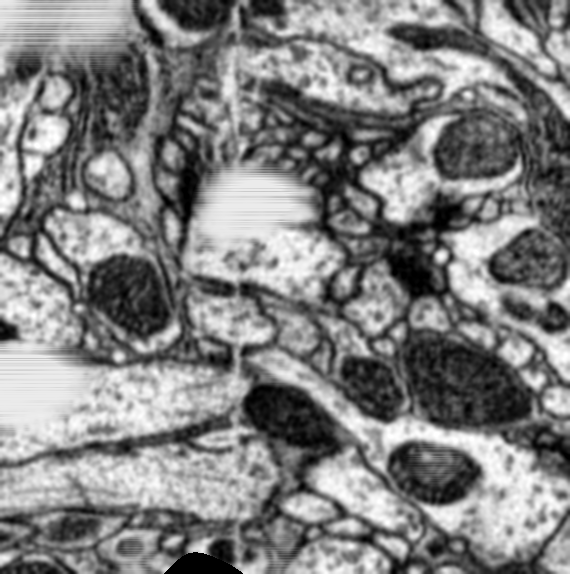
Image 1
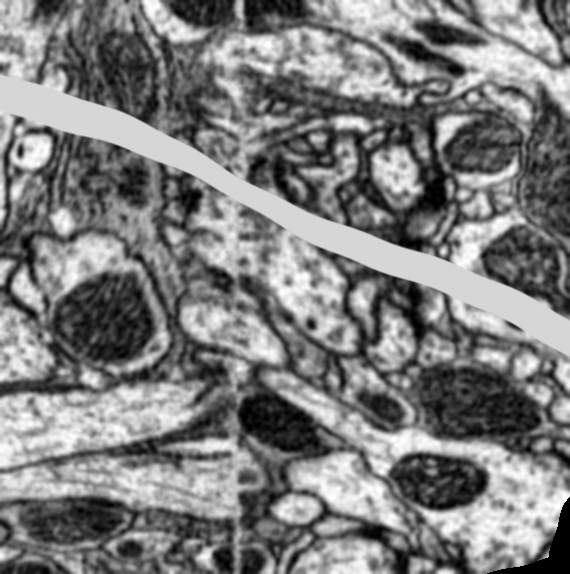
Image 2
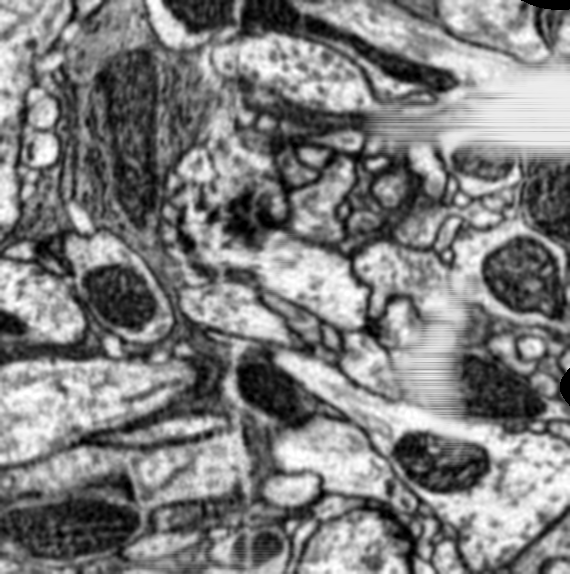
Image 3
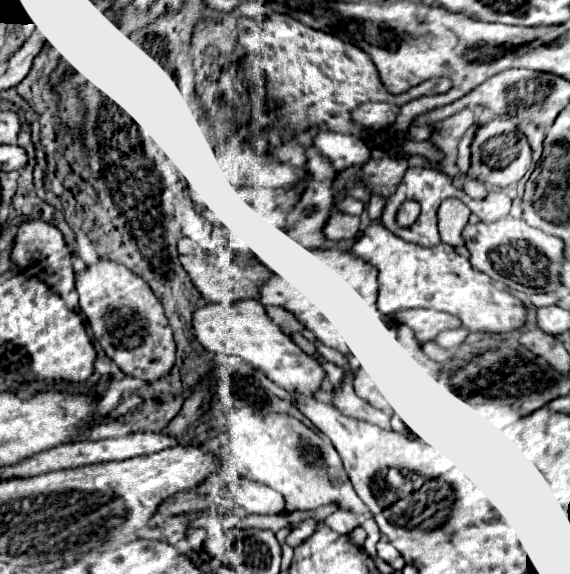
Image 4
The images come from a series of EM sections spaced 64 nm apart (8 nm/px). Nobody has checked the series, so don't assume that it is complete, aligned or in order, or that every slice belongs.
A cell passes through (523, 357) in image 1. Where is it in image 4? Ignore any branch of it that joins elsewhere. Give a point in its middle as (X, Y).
(552, 320)

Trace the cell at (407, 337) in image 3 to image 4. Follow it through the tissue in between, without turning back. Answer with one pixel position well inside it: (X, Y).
(429, 324)

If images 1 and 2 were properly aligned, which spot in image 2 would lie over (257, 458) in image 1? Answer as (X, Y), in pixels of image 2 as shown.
(257, 467)

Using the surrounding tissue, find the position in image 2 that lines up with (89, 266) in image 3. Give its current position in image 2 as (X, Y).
(67, 294)

